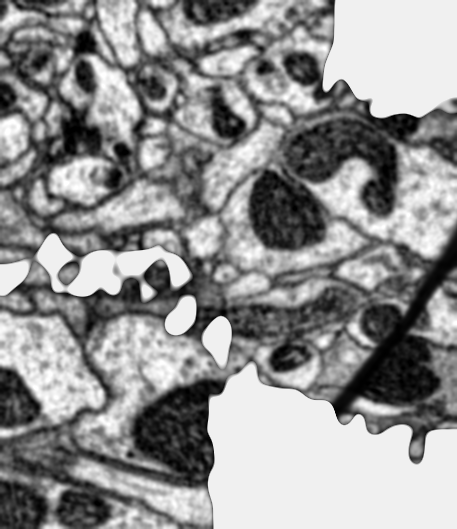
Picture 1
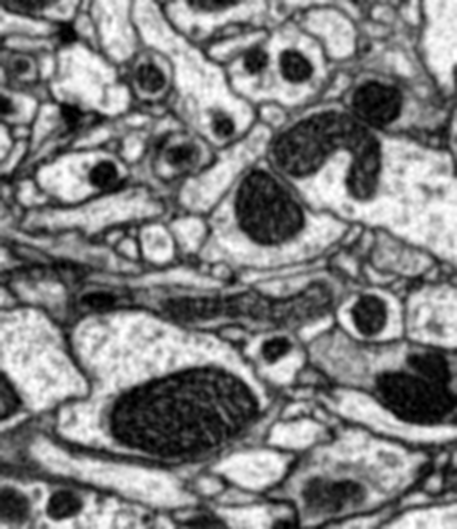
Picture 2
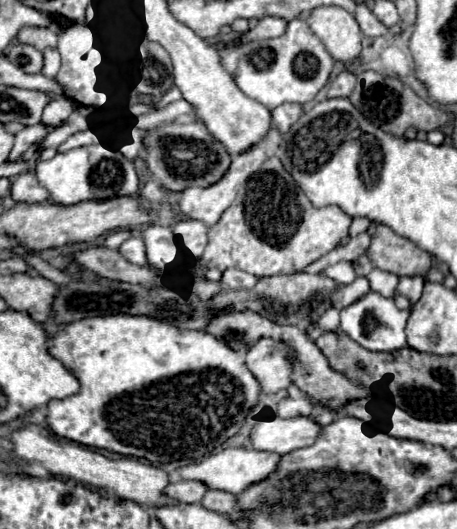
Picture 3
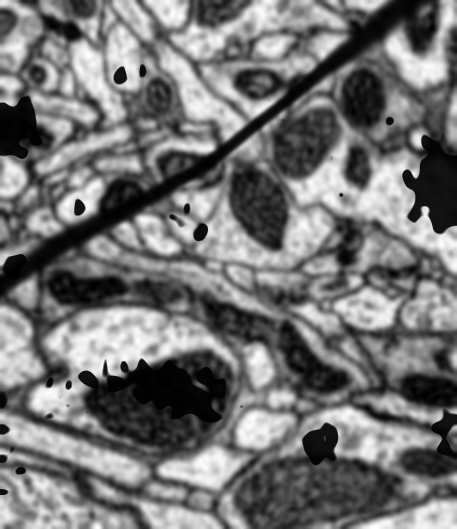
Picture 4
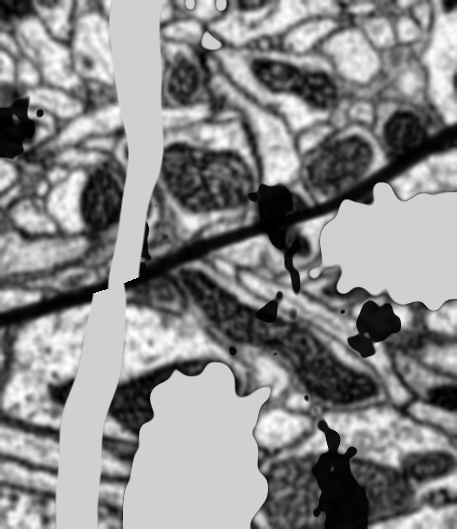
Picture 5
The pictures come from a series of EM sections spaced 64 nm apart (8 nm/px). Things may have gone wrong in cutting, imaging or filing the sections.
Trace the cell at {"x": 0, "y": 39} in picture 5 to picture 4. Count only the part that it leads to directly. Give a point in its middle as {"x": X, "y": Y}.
{"x": 60, "y": 58}

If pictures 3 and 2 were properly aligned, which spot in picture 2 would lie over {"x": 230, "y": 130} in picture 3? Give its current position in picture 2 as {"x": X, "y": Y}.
{"x": 222, "y": 130}

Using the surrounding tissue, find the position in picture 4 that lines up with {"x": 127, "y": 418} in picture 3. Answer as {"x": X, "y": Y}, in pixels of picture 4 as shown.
{"x": 120, "y": 406}

